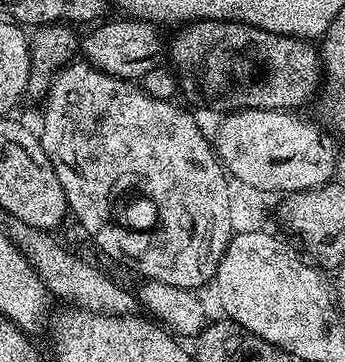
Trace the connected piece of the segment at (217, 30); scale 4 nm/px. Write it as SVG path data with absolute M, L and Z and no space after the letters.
M193 21L182 26L183 29L175 38L169 41L169 68L179 81L179 88L182 96L187 96L195 105L200 105L203 109L212 109L218 115L235 113L239 109L281 109L284 111L295 111L303 105L311 96L316 96L317 90L321 85L321 53L315 49L310 40L301 37L289 37L287 35L277 35L276 33L266 33L252 25L237 23L236 21Z

